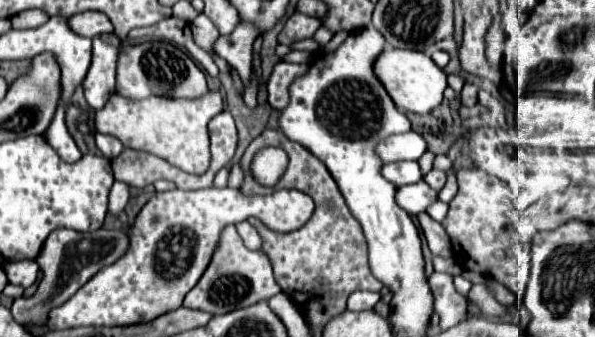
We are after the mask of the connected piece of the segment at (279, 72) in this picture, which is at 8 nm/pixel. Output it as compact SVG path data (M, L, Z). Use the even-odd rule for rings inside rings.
M278 62L272 70L272 76L268 78L268 94L270 94L270 106L274 110L282 110L288 106L288 86L292 78L298 78L304 74L306 64L290 64L290 62Z

